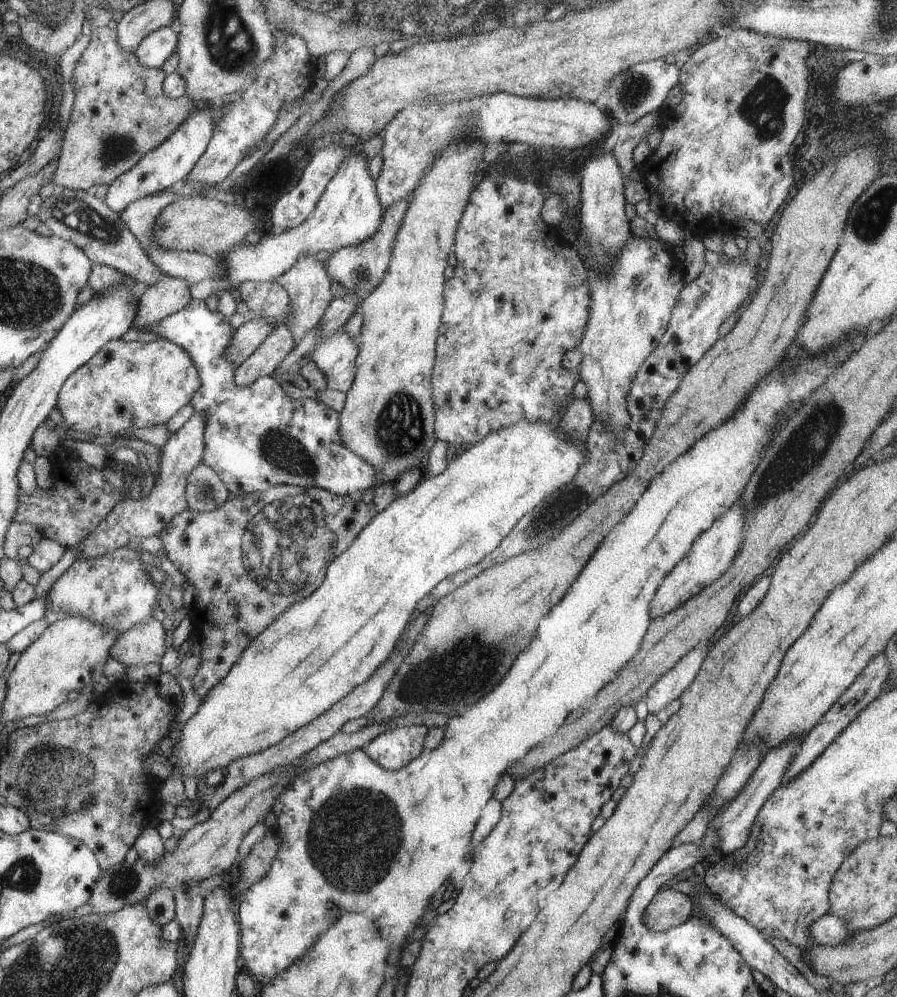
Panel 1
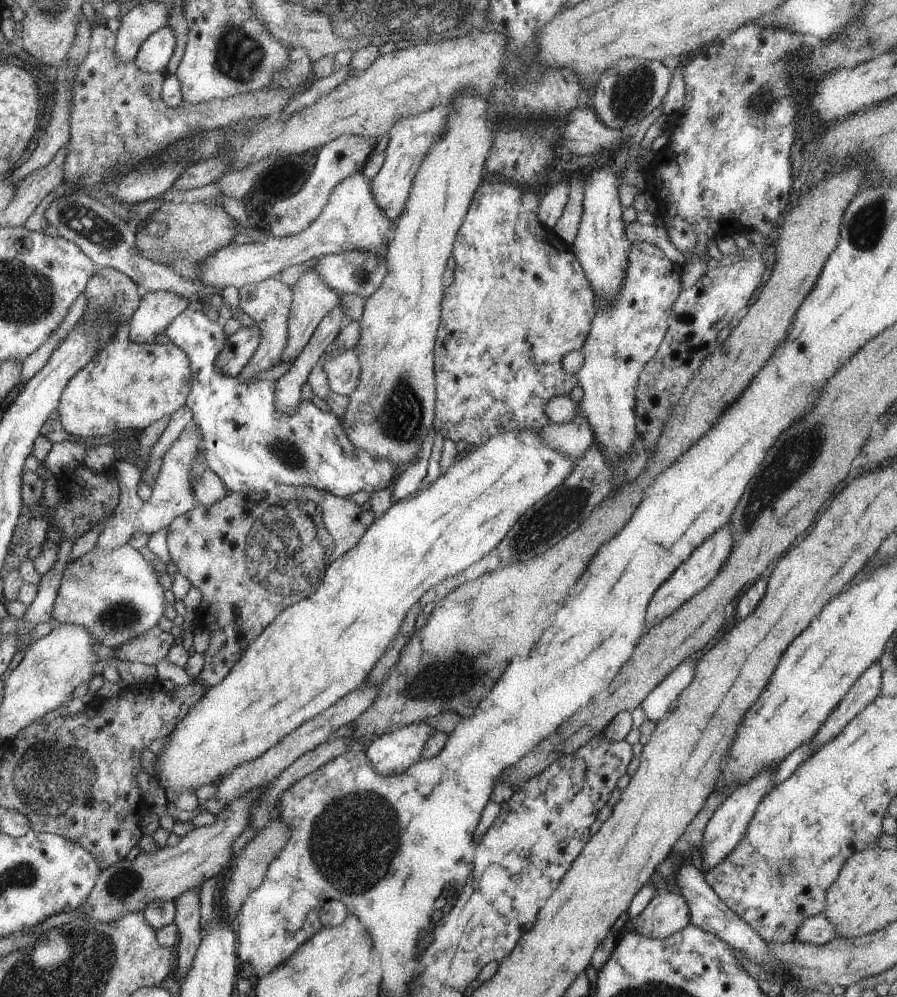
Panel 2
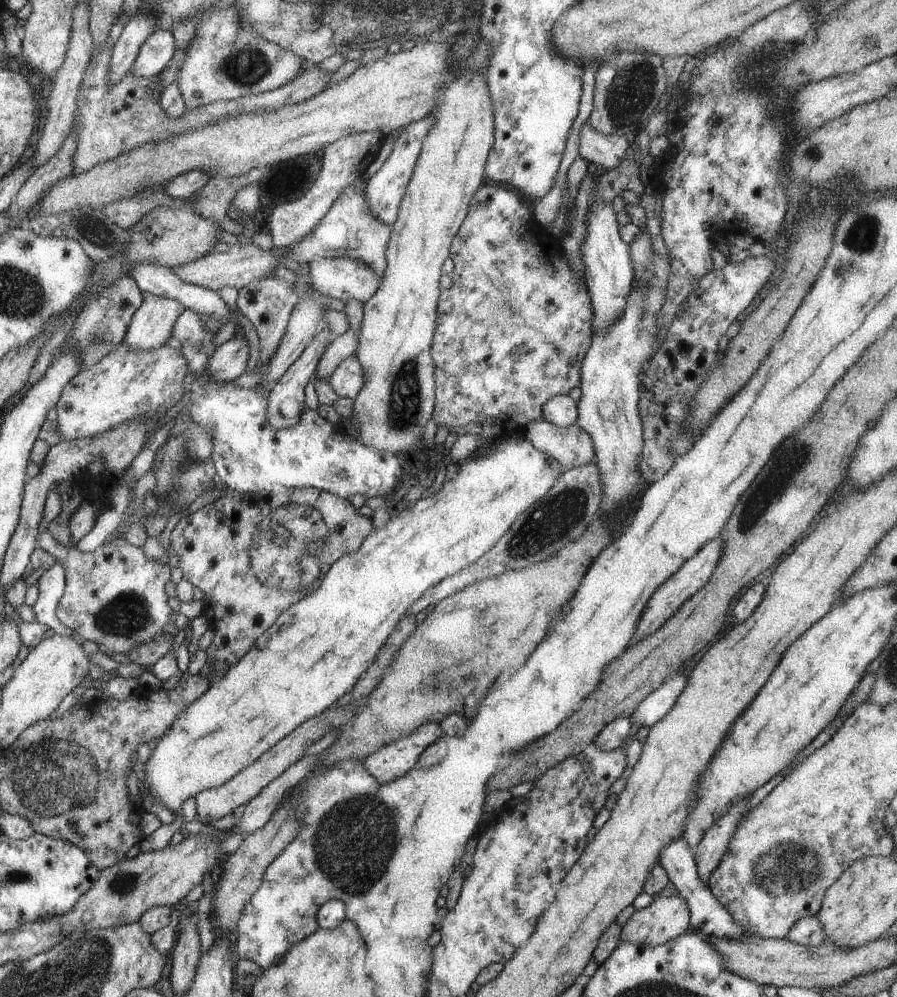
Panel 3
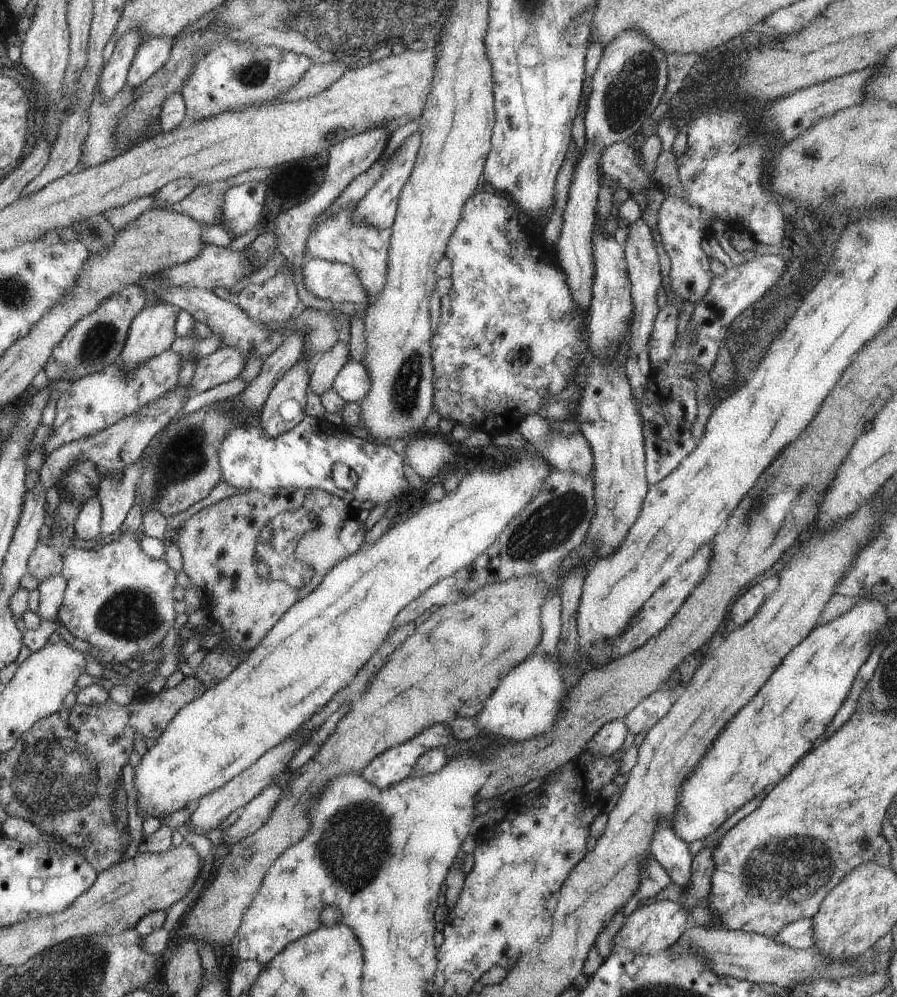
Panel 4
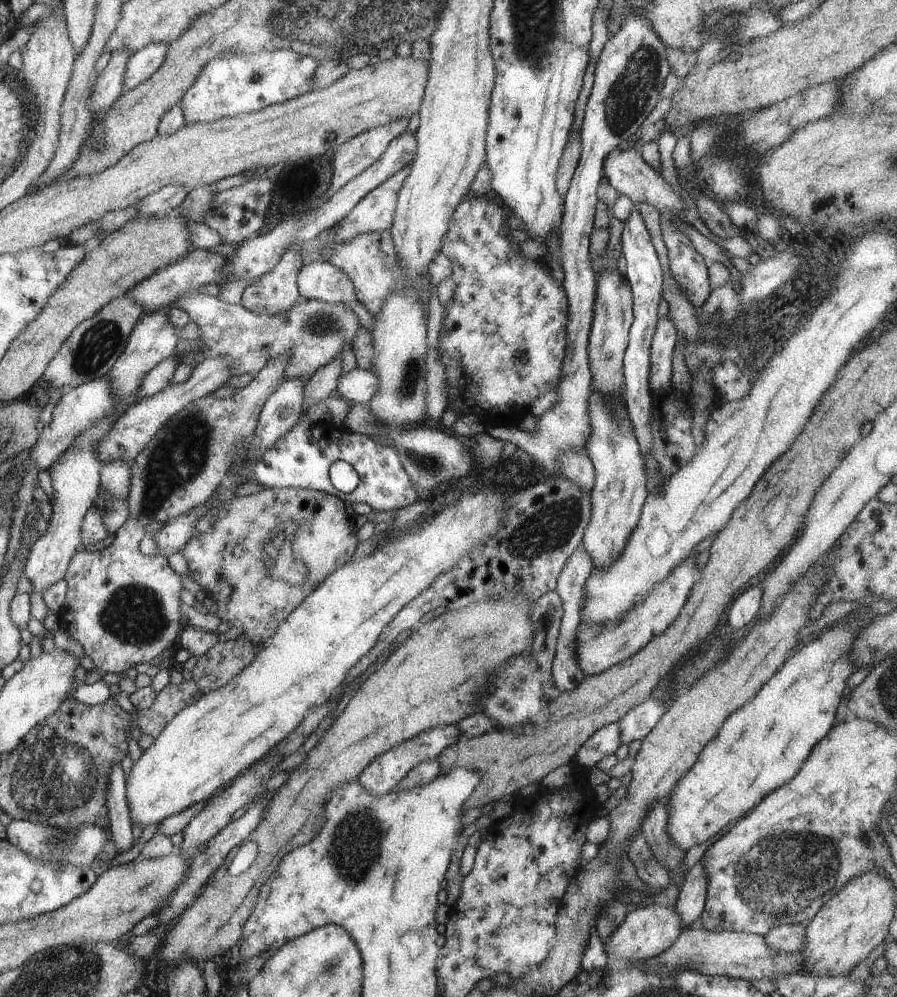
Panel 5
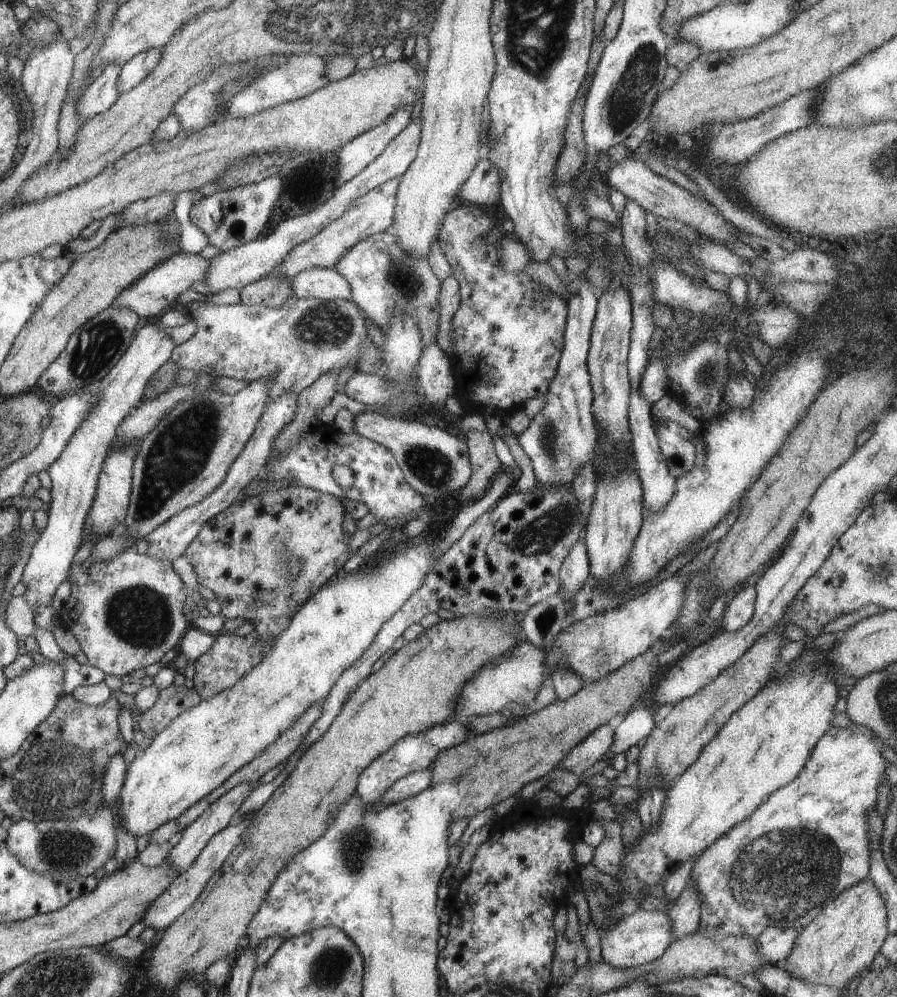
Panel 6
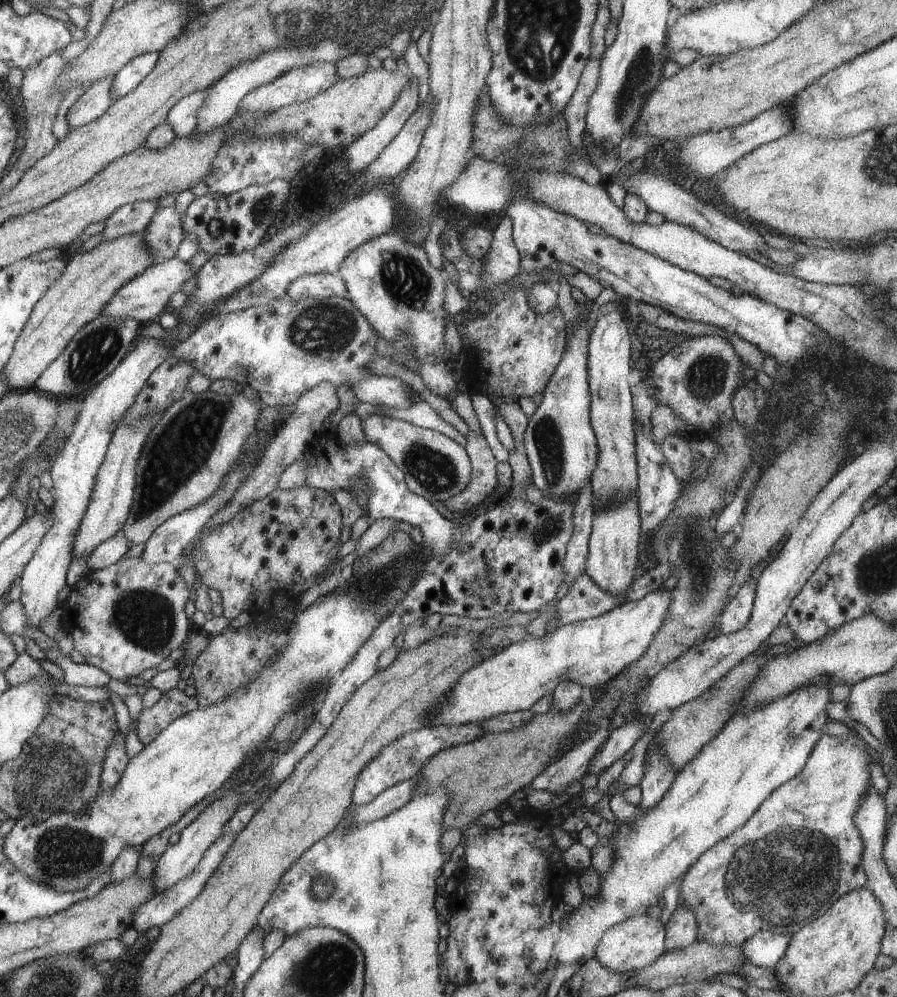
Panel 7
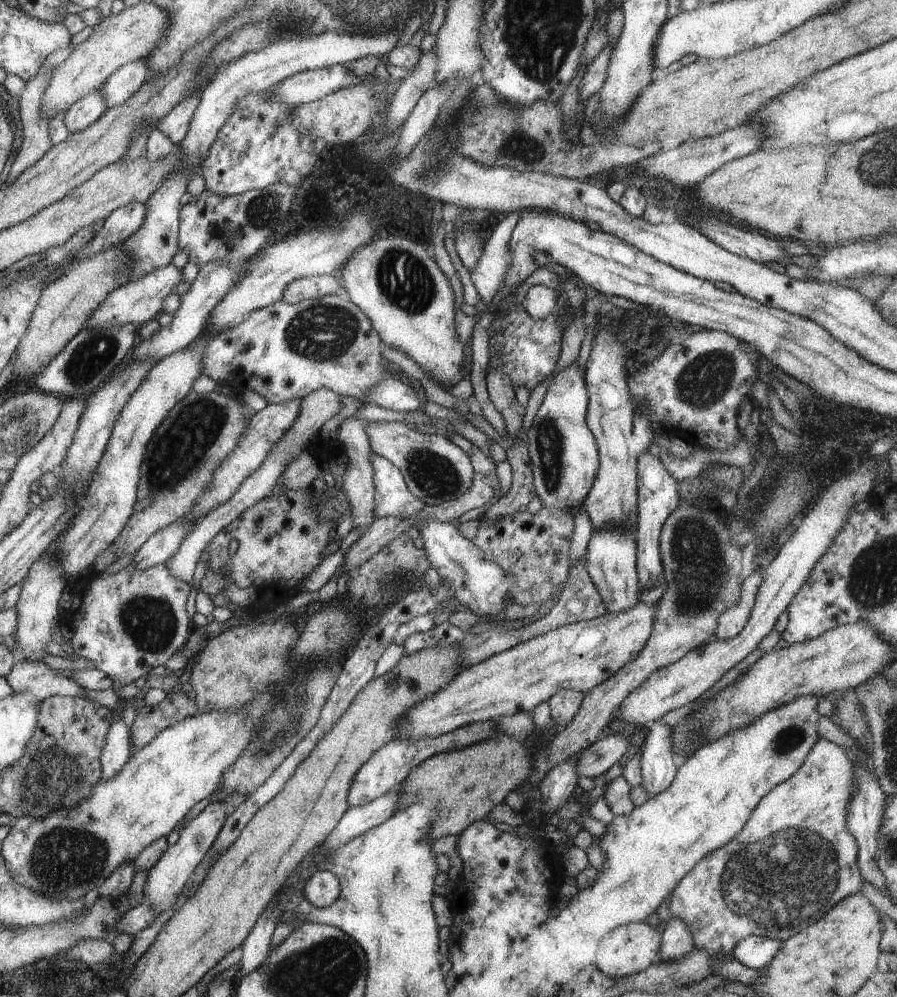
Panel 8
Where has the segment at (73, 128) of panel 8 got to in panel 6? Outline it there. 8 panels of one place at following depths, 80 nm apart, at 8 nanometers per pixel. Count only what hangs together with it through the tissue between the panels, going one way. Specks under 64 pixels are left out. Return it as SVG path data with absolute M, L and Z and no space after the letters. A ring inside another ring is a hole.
M111 63L106 66L99 77L84 90L84 94L75 102L78 116L86 122L93 116L106 112L120 96L116 88L118 77L122 67Z

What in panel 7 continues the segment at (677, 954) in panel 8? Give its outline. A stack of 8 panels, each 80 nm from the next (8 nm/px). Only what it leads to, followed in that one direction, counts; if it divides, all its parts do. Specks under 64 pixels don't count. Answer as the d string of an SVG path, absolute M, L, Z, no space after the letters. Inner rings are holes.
M681 904L665 924L665 950L671 951L690 946L697 938L695 914Z

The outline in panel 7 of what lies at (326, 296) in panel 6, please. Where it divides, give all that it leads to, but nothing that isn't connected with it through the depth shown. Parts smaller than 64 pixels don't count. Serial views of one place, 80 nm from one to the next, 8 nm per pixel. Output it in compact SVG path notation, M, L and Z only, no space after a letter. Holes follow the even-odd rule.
M318 273L315 275L302 275L289 286L287 295L294 301L302 298L330 298L330 296L344 297L348 294L345 280L338 274Z

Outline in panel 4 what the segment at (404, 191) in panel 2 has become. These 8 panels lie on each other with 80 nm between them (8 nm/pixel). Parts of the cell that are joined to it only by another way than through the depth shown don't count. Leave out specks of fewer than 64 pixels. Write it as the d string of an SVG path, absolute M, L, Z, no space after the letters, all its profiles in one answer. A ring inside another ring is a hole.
M416 131L407 137L402 145L389 158L391 162L384 171L384 174L374 183L374 186L366 193L363 199L355 206L353 210L353 223L355 225L371 226L380 230L390 229L394 224L397 216L397 206L401 198L401 190L412 174L412 169L415 165L417 152L421 143L421 132Z

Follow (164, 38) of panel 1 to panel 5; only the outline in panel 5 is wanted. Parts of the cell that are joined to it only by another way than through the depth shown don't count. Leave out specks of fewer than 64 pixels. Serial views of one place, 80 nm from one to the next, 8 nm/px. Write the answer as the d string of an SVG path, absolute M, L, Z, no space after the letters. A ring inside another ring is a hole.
M154 43L132 54L124 71L124 90L131 91L141 82L150 78L164 62L169 45Z

